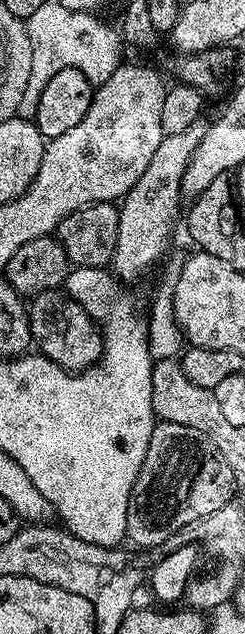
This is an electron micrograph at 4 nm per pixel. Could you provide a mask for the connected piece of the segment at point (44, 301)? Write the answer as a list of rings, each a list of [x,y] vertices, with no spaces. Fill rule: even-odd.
[[[46,290],[44,293],[35,295],[28,304],[29,328],[31,339],[37,349],[50,358],[58,366],[64,367],[71,373],[79,373],[87,367],[94,365],[102,356],[101,337],[97,334],[96,324],[86,309],[74,298],[62,290]]]

